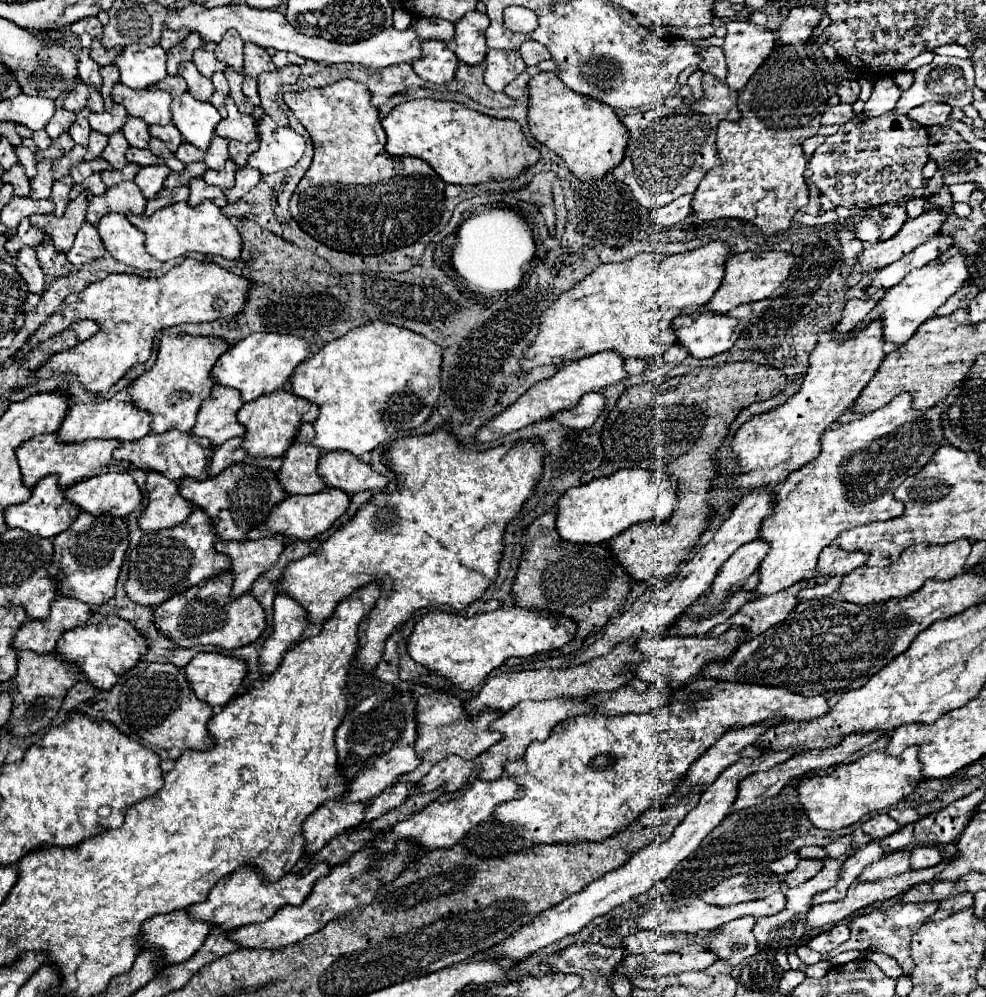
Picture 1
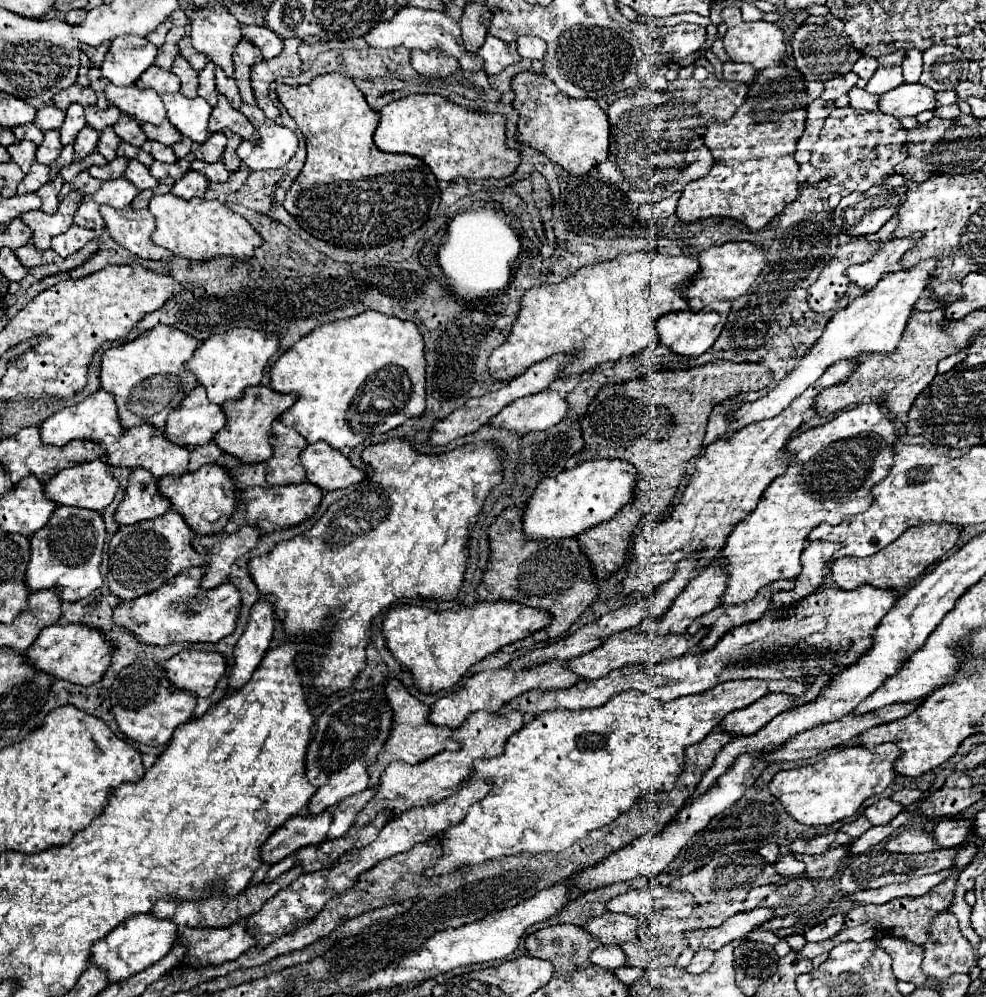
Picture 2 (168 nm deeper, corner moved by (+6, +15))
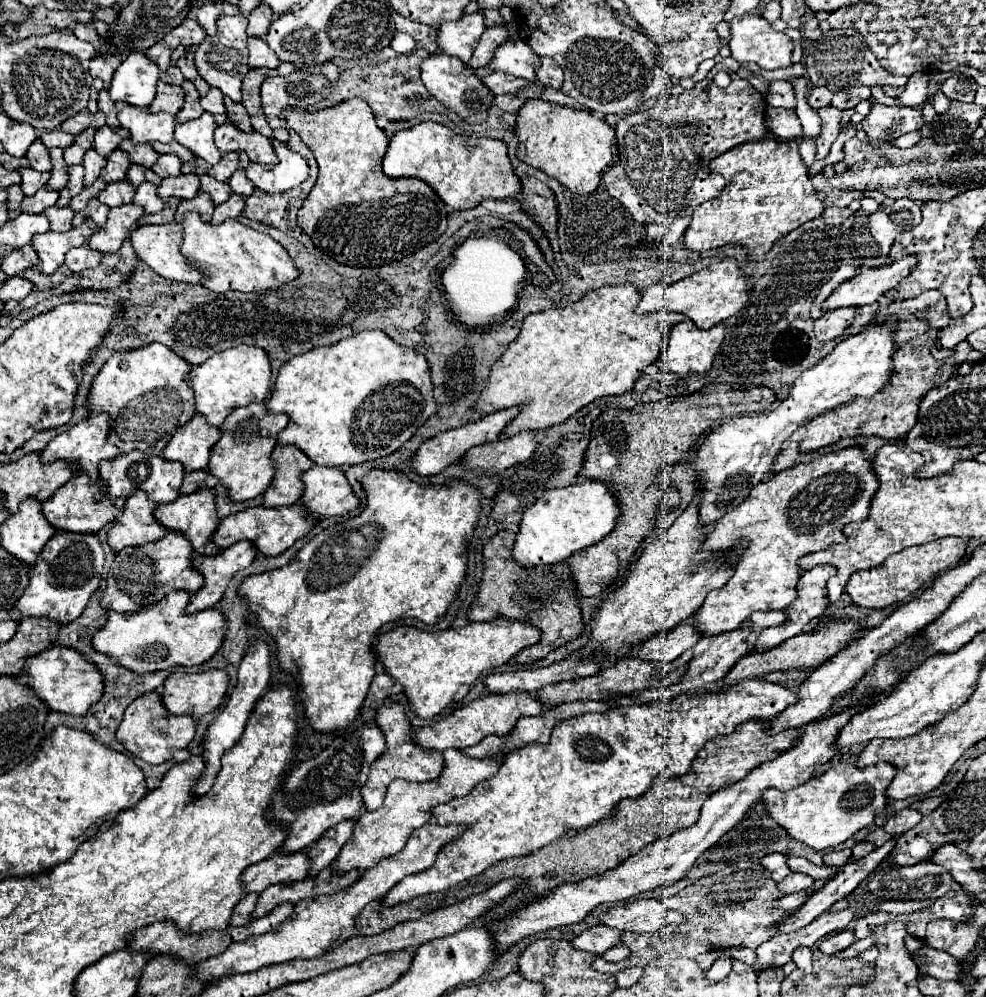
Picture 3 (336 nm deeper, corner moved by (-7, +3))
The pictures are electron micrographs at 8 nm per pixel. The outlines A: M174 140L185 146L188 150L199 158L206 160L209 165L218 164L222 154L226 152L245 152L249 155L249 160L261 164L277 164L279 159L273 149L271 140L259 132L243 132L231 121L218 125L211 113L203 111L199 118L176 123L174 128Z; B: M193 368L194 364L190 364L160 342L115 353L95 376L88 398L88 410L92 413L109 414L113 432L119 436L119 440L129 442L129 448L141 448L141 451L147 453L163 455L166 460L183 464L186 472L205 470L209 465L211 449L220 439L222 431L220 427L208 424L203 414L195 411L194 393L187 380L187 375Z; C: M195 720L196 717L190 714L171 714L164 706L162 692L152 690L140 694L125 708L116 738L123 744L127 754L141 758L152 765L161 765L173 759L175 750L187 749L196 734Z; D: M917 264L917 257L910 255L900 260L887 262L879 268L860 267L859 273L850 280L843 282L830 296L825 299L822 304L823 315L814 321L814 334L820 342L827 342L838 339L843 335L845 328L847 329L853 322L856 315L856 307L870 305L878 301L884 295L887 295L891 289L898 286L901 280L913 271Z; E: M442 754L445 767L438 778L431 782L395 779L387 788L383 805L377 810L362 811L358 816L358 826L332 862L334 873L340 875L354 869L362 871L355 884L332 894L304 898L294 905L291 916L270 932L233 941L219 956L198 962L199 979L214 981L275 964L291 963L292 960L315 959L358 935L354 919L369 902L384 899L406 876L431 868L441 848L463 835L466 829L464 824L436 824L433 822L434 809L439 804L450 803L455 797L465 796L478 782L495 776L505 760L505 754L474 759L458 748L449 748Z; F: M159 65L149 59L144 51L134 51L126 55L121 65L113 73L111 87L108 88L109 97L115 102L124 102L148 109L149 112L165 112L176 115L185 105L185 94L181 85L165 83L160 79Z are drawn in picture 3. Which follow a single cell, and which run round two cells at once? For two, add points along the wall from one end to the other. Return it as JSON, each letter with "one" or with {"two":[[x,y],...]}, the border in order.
{"A":{"two":[[218,125],[213,132],[213,140],[216,147],[222,153]]},"B":{"two":[[195,412],[171,436],[162,449],[162,454]]},"C":"one","D":{"two":[[855,307],[842,306],[823,311]]},"E":{"two":[[432,822],[424,823],[417,827],[408,836],[399,851],[380,859],[362,871]]},"F":{"two":[[160,80],[155,84],[155,94],[147,106],[148,108]]}}

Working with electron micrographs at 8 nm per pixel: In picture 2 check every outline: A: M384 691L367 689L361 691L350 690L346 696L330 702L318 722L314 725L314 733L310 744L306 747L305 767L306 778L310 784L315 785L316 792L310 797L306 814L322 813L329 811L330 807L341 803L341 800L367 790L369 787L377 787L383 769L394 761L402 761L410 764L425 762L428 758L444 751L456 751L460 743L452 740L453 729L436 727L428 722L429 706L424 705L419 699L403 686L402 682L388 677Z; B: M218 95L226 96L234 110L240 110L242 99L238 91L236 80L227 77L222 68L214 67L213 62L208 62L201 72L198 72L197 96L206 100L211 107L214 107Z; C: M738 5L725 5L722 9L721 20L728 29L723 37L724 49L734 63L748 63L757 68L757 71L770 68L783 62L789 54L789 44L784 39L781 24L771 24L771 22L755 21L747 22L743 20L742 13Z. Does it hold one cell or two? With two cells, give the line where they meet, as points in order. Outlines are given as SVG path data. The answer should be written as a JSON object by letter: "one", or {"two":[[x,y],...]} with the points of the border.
{"A":{"two":[[383,691],[392,709],[392,727],[376,760],[368,768],[369,786]]},"B":{"two":[[215,67],[214,84],[219,94]]},"C":"one"}

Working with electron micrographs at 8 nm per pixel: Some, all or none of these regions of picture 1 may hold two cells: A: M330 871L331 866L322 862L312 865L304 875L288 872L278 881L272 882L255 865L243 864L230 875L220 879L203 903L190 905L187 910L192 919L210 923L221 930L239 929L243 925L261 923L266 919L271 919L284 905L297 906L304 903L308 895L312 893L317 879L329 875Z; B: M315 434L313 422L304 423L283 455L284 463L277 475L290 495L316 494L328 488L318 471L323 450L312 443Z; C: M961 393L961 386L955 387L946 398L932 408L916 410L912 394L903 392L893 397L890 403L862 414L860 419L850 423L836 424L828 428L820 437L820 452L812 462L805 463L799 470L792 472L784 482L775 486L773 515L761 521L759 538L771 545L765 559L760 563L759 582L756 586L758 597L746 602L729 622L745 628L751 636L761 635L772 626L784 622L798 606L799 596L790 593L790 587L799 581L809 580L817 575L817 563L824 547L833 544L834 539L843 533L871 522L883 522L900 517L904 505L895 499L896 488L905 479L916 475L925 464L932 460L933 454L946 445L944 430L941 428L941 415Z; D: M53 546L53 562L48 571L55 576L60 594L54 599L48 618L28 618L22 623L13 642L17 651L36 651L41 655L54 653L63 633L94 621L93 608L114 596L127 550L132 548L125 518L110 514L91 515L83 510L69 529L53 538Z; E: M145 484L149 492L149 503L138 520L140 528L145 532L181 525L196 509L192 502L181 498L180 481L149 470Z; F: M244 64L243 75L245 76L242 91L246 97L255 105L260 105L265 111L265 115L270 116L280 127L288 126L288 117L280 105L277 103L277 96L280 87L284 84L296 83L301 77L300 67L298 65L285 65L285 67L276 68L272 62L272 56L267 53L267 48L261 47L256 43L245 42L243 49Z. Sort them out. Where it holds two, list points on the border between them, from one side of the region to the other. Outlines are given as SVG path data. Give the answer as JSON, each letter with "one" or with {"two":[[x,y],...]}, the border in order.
{"A":"one","B":"one","C":{"two":[[787,589],[772,594],[758,597]]},"D":{"two":[[60,594],[74,596],[92,608]]},"E":"one","F":{"two":[[276,68],[264,71],[257,77],[256,89],[259,104]]}}

